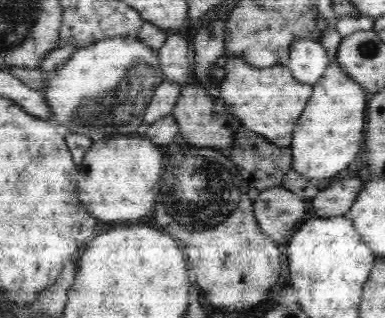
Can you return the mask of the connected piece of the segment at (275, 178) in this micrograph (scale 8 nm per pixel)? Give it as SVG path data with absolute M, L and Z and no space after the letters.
M239 128L237 130L237 144L231 150L225 150L225 152L233 161L233 164L241 170L240 174L243 176L243 180L251 188L261 192L268 190L270 187L281 186L287 190L293 190L293 194L297 194L301 198L313 198L313 194L317 194L317 190L321 186L319 186L317 180L311 182L311 180L301 178L299 174L295 174L295 170L291 168L292 150L289 150L289 148L277 146L260 134L249 130L249 128L243 128L243 130Z

